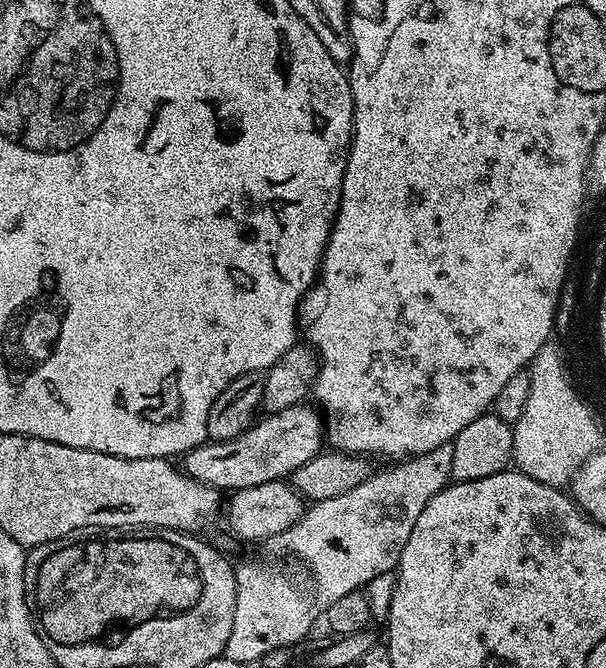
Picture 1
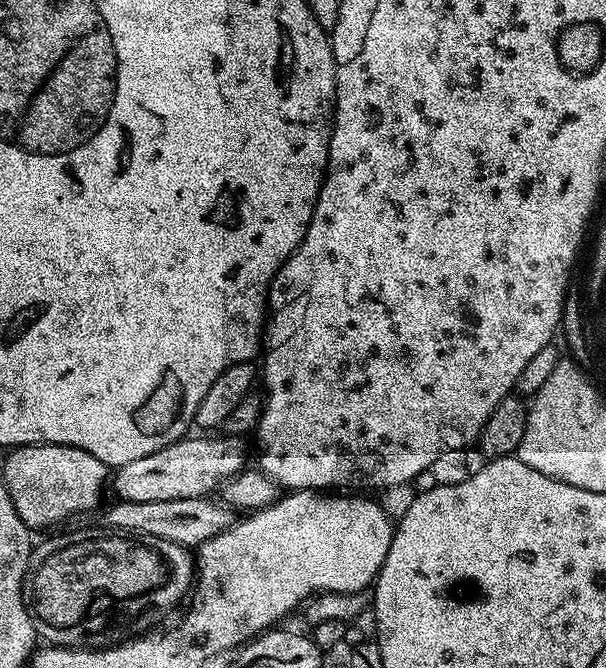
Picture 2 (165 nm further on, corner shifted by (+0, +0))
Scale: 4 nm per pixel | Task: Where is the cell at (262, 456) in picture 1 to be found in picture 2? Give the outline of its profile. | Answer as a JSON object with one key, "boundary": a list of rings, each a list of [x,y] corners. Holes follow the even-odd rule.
{"boundary":[[[195,434],[189,435],[183,440],[176,440],[170,446],[166,446],[162,450],[158,450],[154,454],[146,454],[146,458],[138,458],[138,462],[126,462],[126,466],[115,469],[110,476],[111,491],[116,491],[115,494],[121,500],[129,500],[130,502],[170,502],[174,498],[198,498],[199,496],[207,497],[209,494],[215,493],[224,481],[229,480],[231,476],[236,476],[240,472],[245,471],[244,464],[244,443],[243,439],[235,436],[226,436],[223,434]]]}

